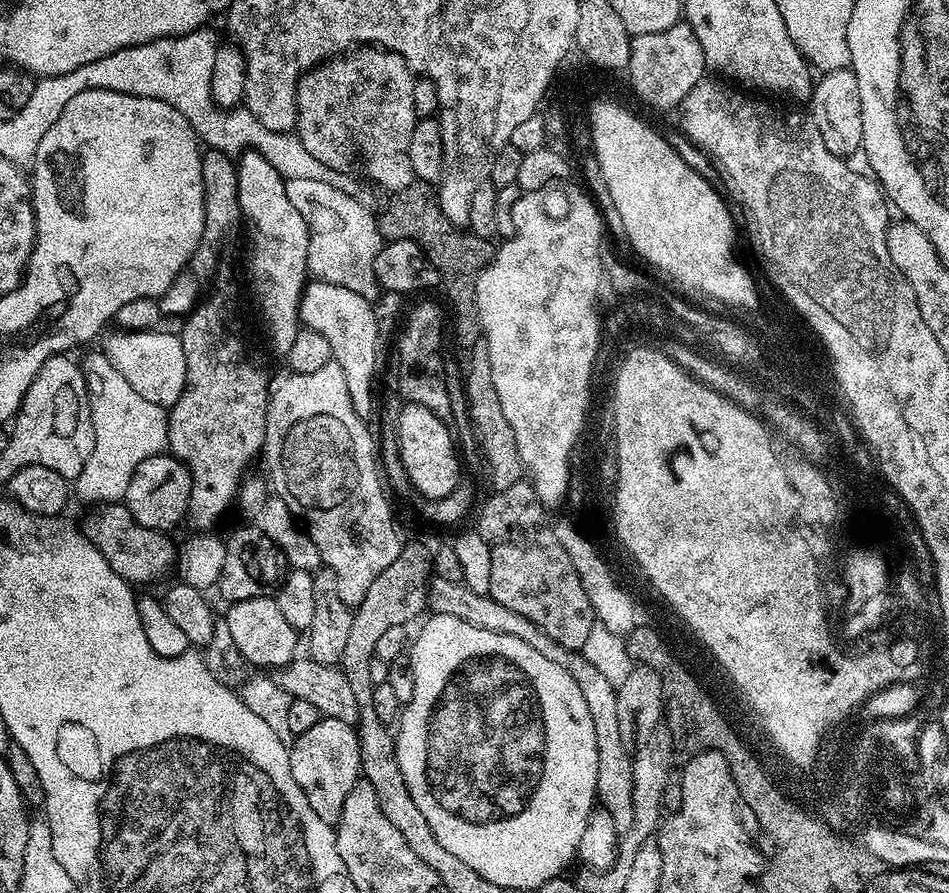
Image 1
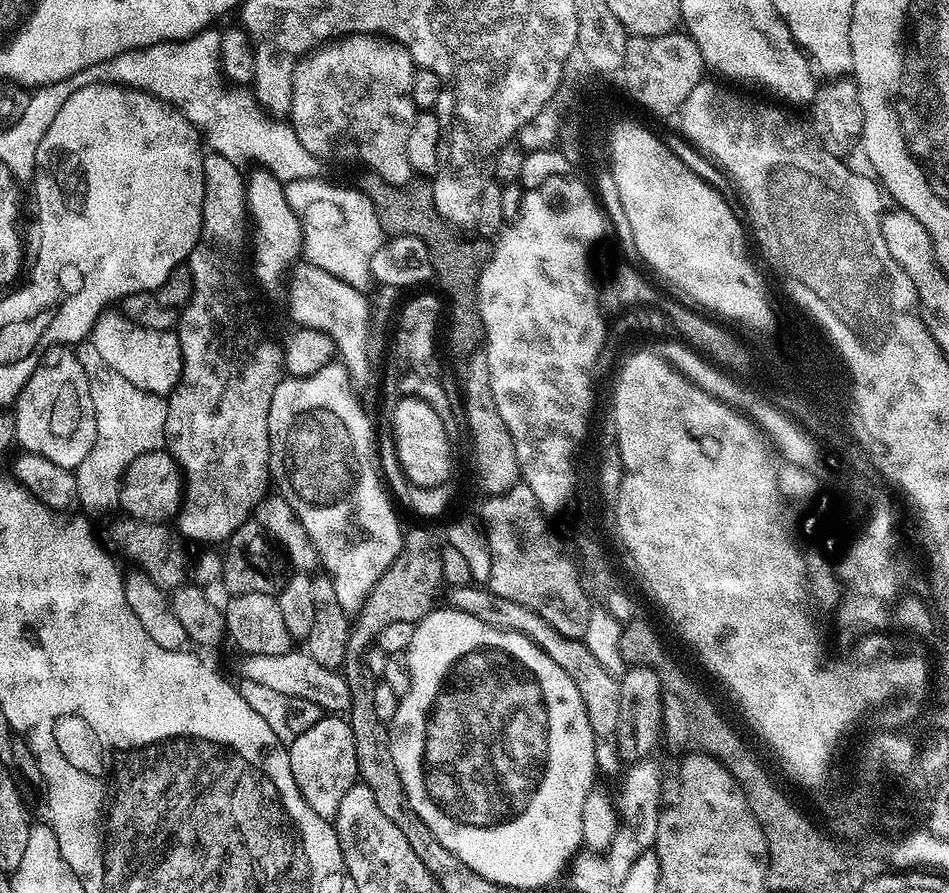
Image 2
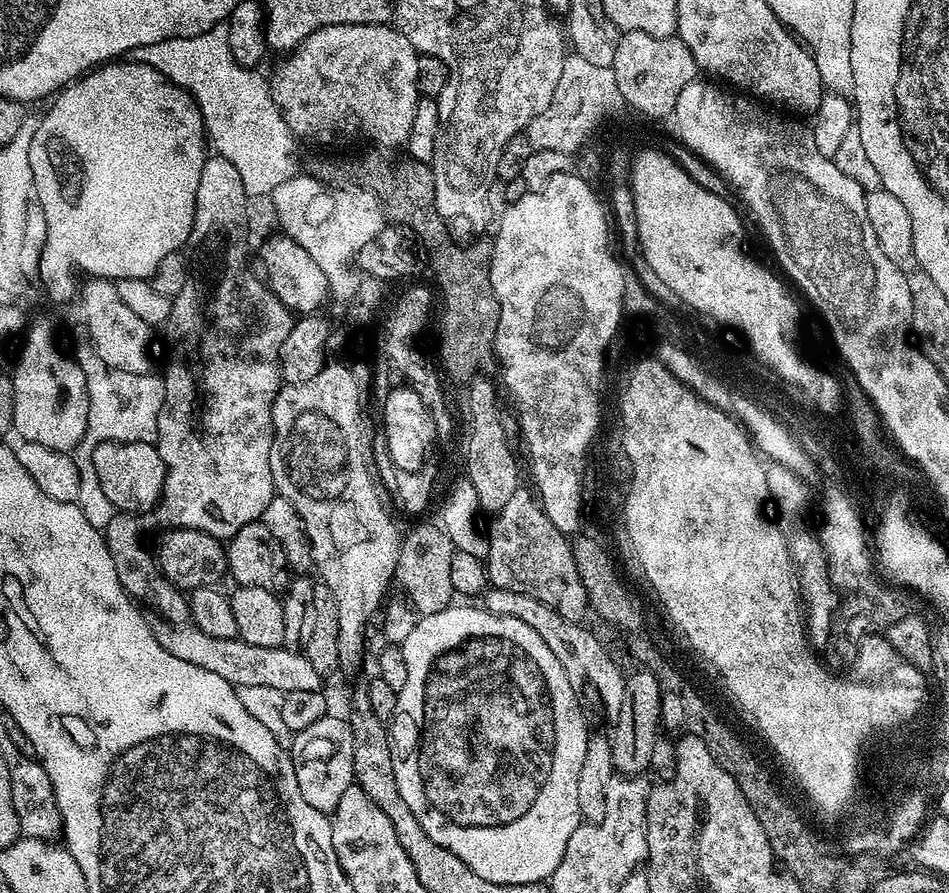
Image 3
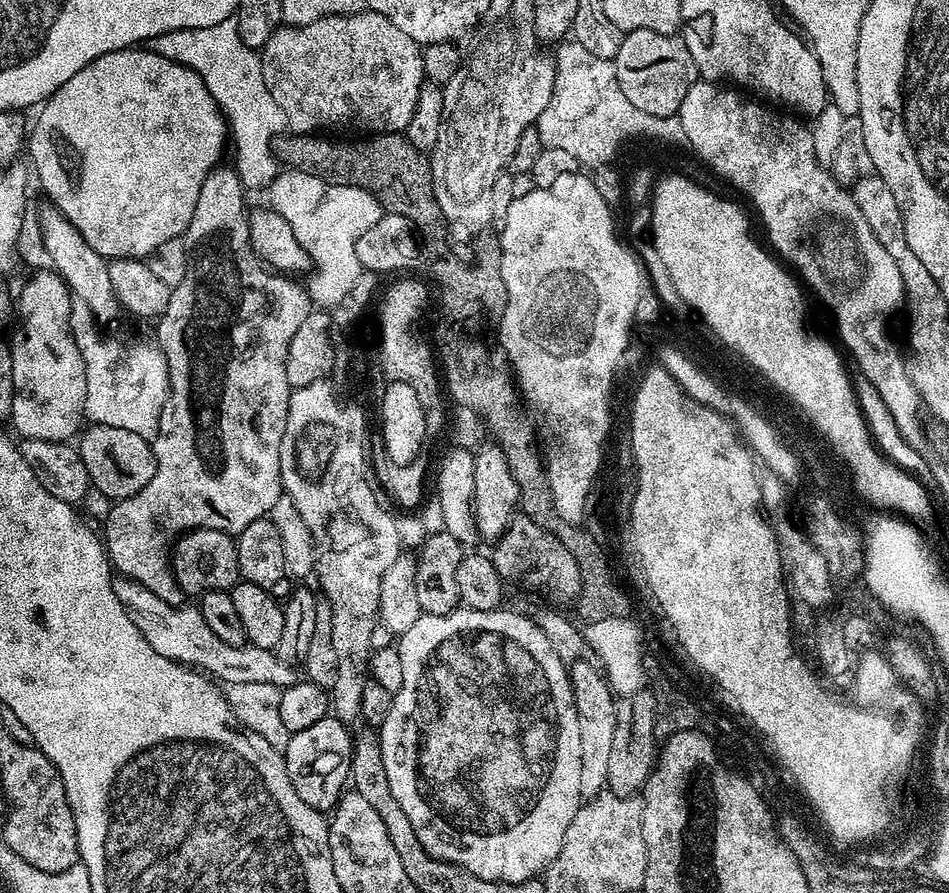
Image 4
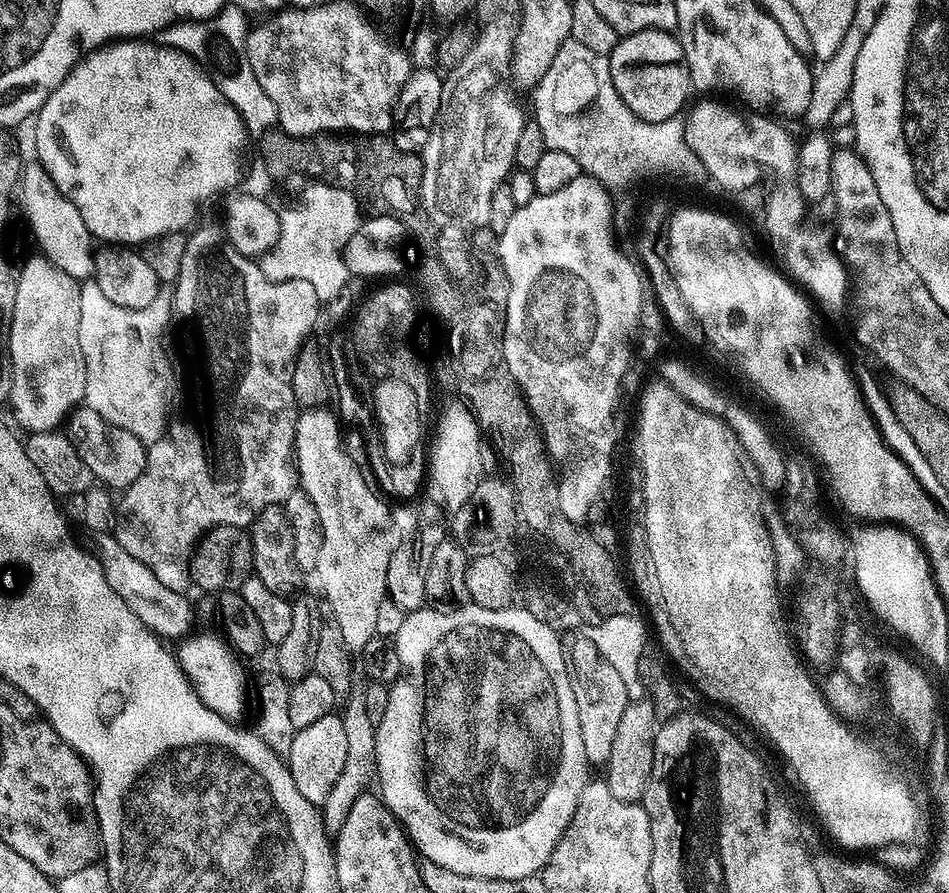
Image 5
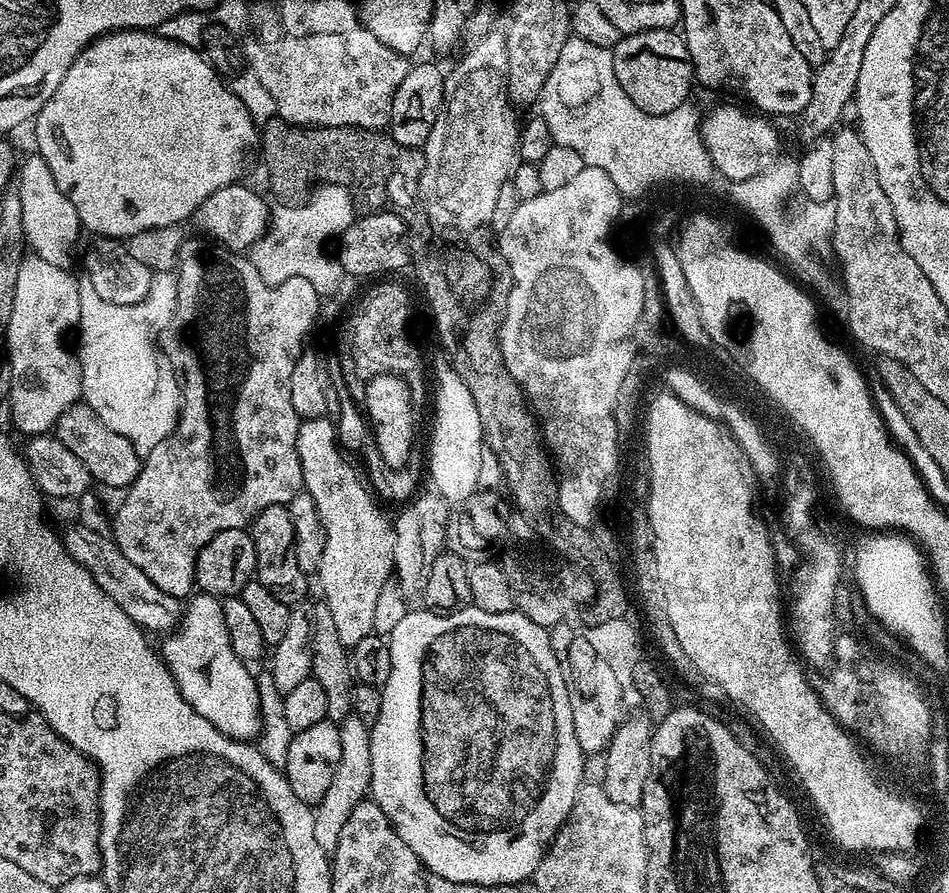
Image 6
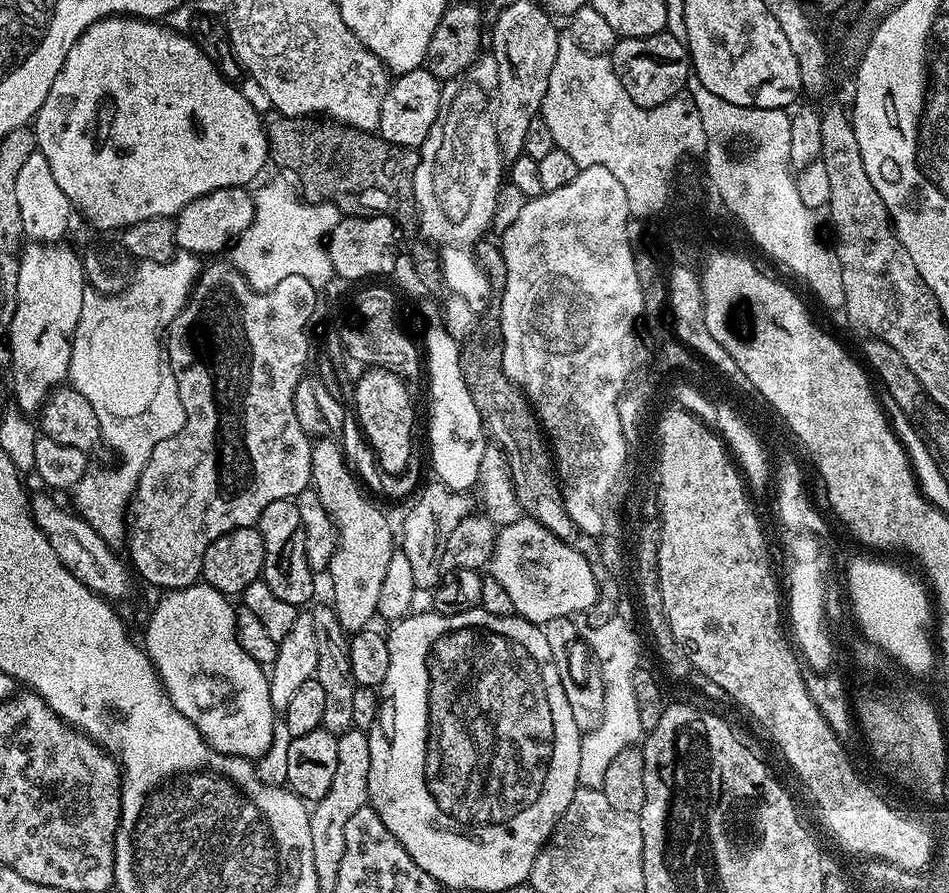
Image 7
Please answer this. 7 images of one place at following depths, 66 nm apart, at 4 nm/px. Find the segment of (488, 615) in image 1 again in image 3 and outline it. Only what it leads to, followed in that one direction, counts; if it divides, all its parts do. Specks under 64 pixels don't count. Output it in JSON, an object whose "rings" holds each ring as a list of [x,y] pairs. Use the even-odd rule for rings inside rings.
{"rings":[[[489,587],[482,596],[482,607],[495,616],[506,618],[518,618],[518,622],[526,622],[530,630],[535,630],[538,638],[550,646],[554,658],[562,662],[566,674],[573,681],[585,680],[596,691],[608,720],[614,722],[622,710],[622,697],[626,695],[626,672],[612,661],[610,653],[604,649],[599,638],[595,636],[585,625],[580,622],[562,618],[556,610],[550,610],[546,602],[538,602],[538,598],[530,598],[530,594],[518,594],[515,590],[502,590],[501,588]]]}

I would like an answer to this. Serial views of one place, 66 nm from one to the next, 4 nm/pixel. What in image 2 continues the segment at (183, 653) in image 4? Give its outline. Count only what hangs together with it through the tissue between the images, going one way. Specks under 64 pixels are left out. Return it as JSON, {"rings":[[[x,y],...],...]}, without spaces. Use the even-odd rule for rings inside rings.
{"rings":[[[293,650],[286,654],[247,654],[240,664],[240,676],[250,682],[258,682],[268,689],[278,690],[286,697],[297,696],[310,702],[318,702],[328,714],[347,713],[350,706],[350,686],[337,670],[326,669],[306,650]]]}

